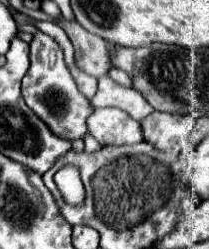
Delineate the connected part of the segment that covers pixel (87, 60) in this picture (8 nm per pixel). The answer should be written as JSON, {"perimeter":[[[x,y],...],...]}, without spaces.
{"perimeter":[[[61,19],[59,25],[67,31],[73,47],[75,47],[75,65],[93,77],[103,77],[111,69],[109,45],[105,39],[91,35],[75,21]]]}

